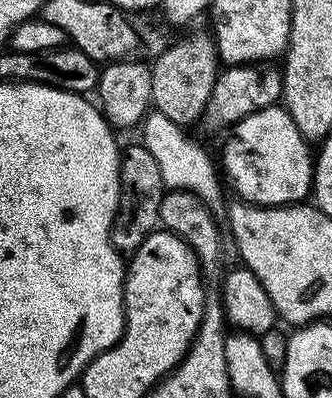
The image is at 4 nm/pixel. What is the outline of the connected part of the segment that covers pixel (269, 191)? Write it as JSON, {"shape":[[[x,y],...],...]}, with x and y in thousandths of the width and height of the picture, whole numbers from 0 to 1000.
{"shape":[[[831,261],[807,266],[795,279],[771,279],[702,317],[696,334],[705,337],[684,349],[681,367],[669,374],[663,425],[690,472],[696,465],[726,503],[759,515],[883,515],[919,508],[937,492],[952,405],[922,344],[904,339],[904,319],[892,319],[880,289],[858,269]]]}

